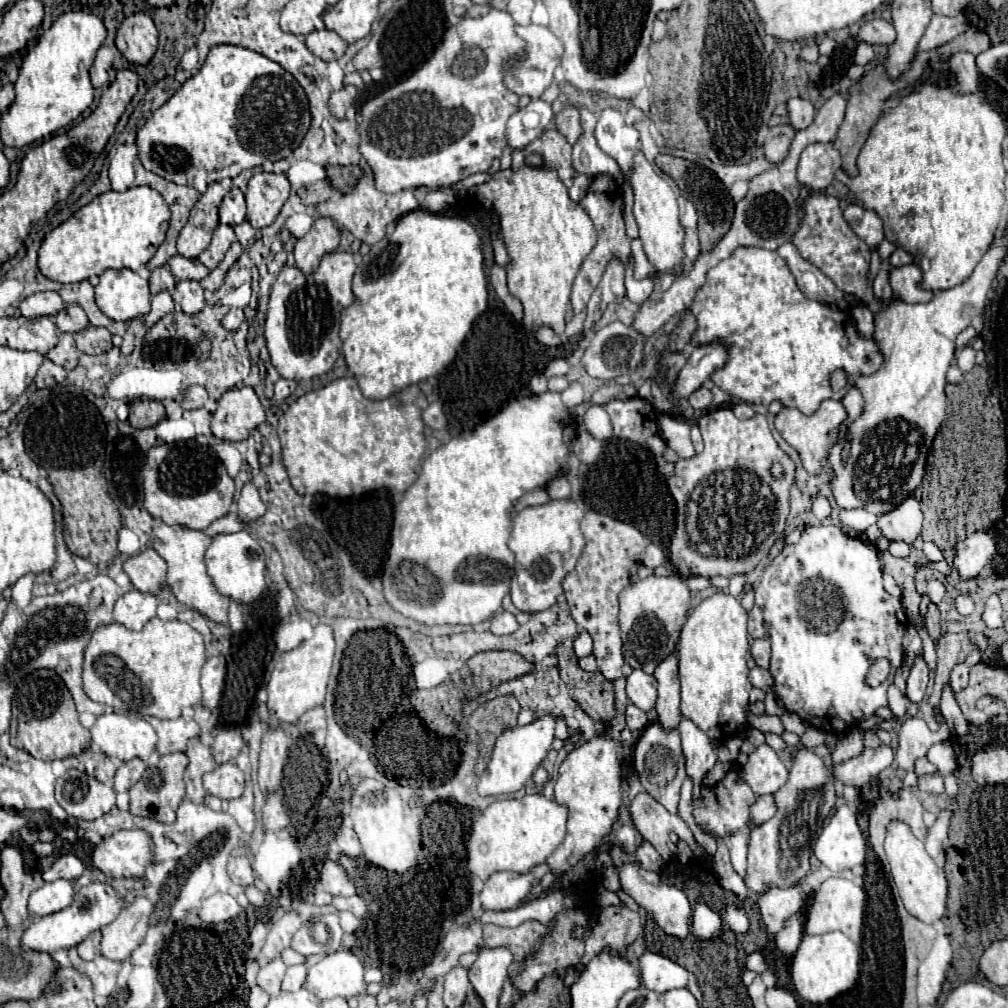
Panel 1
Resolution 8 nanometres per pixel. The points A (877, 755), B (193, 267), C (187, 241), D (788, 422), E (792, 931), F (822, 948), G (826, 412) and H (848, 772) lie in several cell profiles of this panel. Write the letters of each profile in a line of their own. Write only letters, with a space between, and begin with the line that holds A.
A H
B
C
D G
E
F

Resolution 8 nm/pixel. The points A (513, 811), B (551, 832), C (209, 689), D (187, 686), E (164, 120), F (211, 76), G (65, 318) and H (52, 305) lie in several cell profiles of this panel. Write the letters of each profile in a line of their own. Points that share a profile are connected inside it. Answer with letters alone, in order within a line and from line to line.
A B
C
D
E F
G
H

